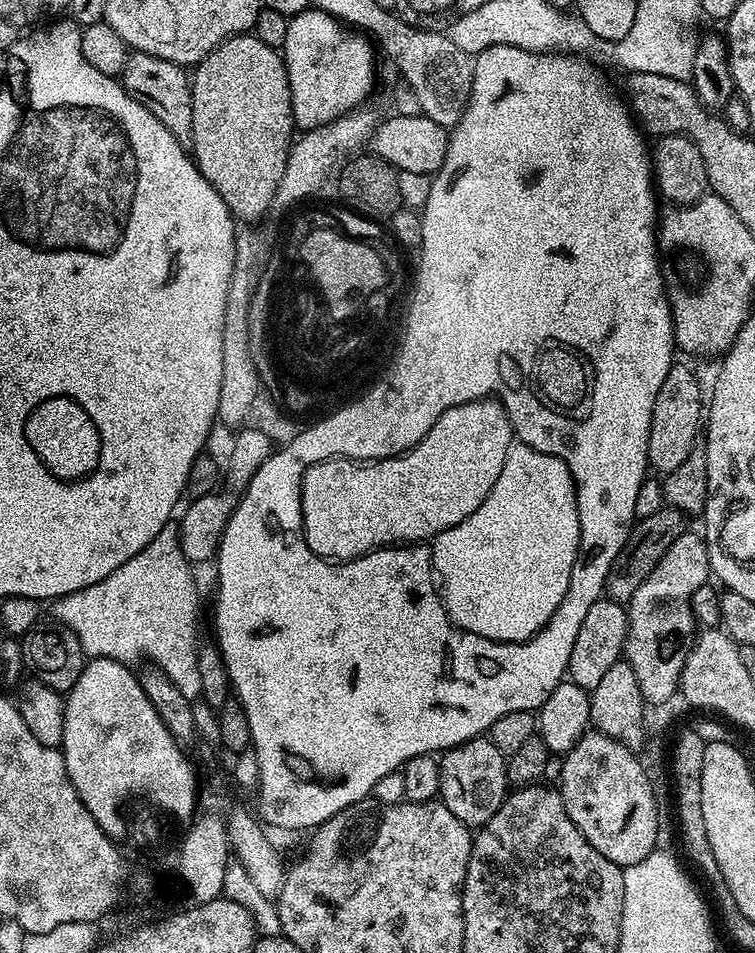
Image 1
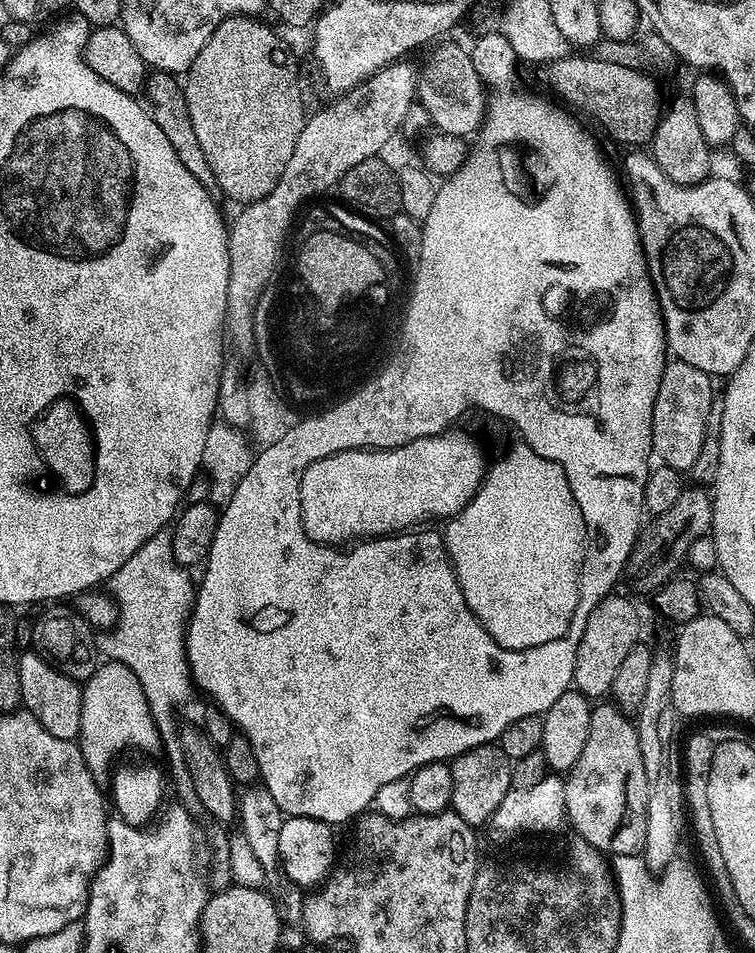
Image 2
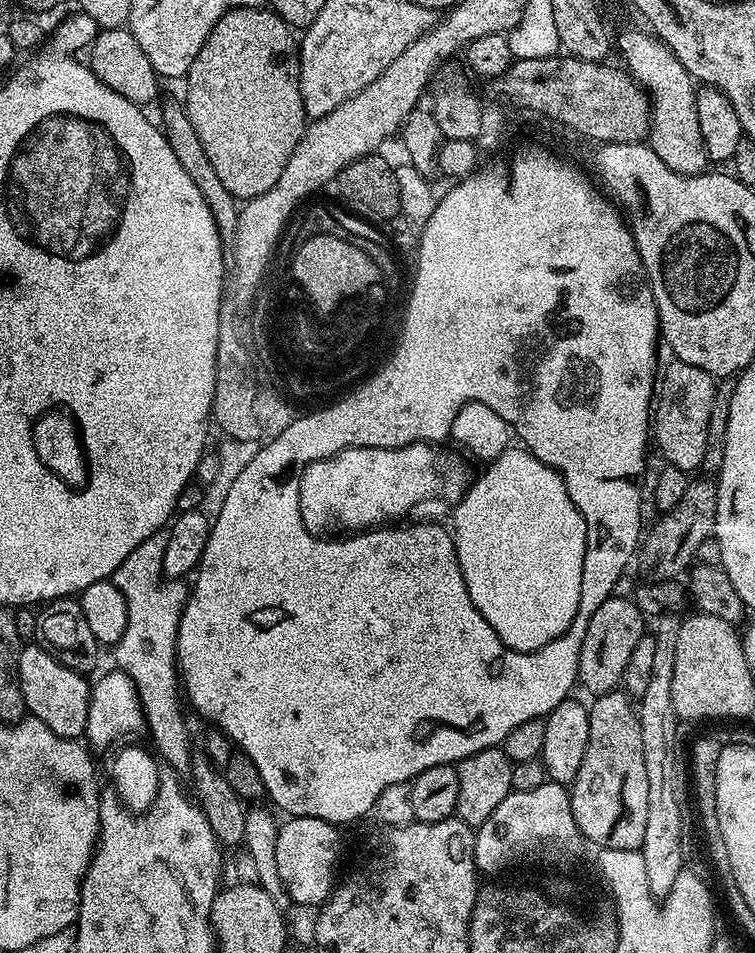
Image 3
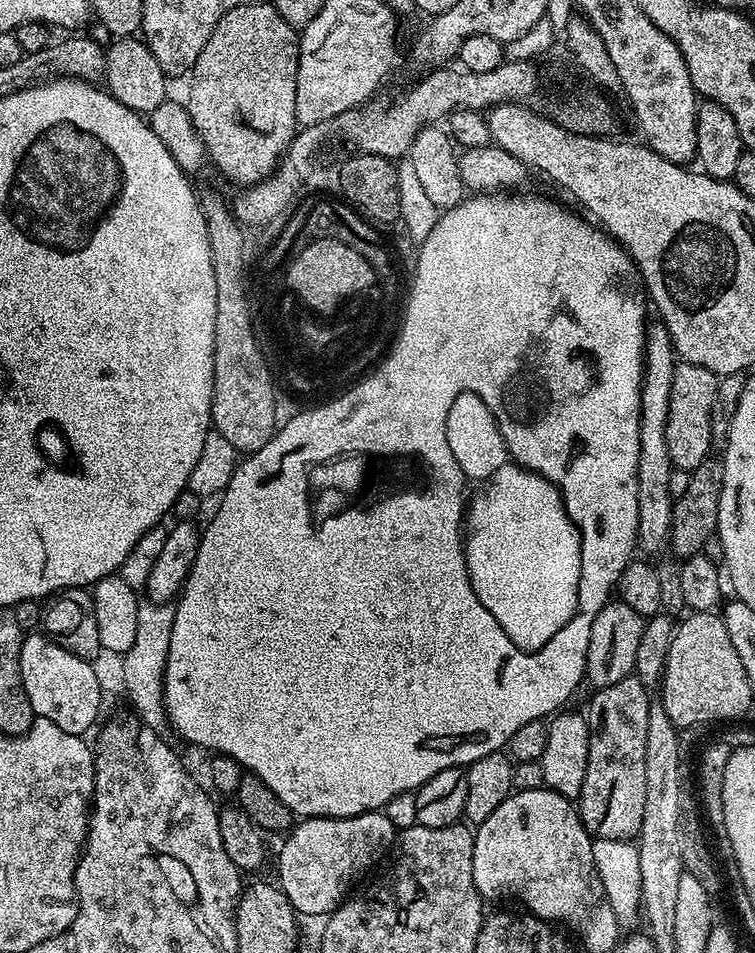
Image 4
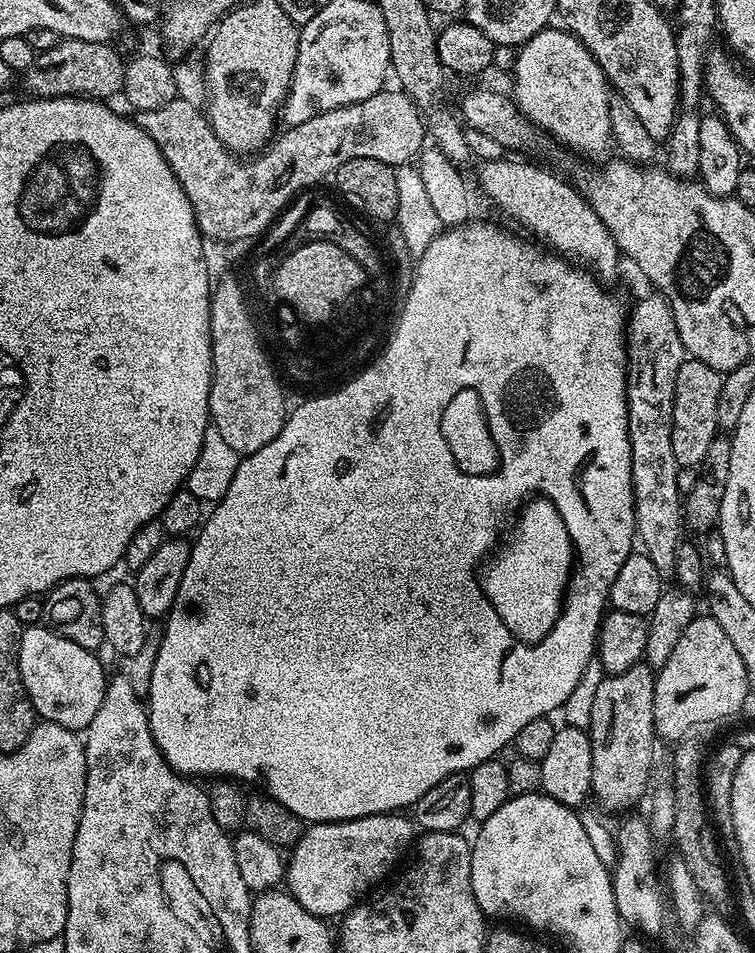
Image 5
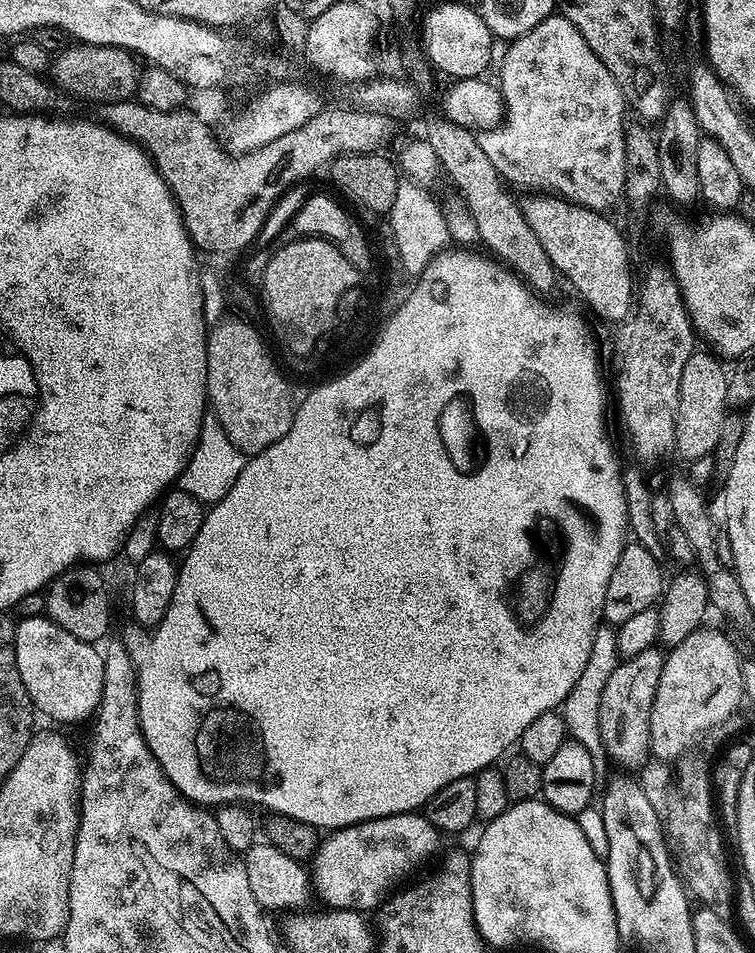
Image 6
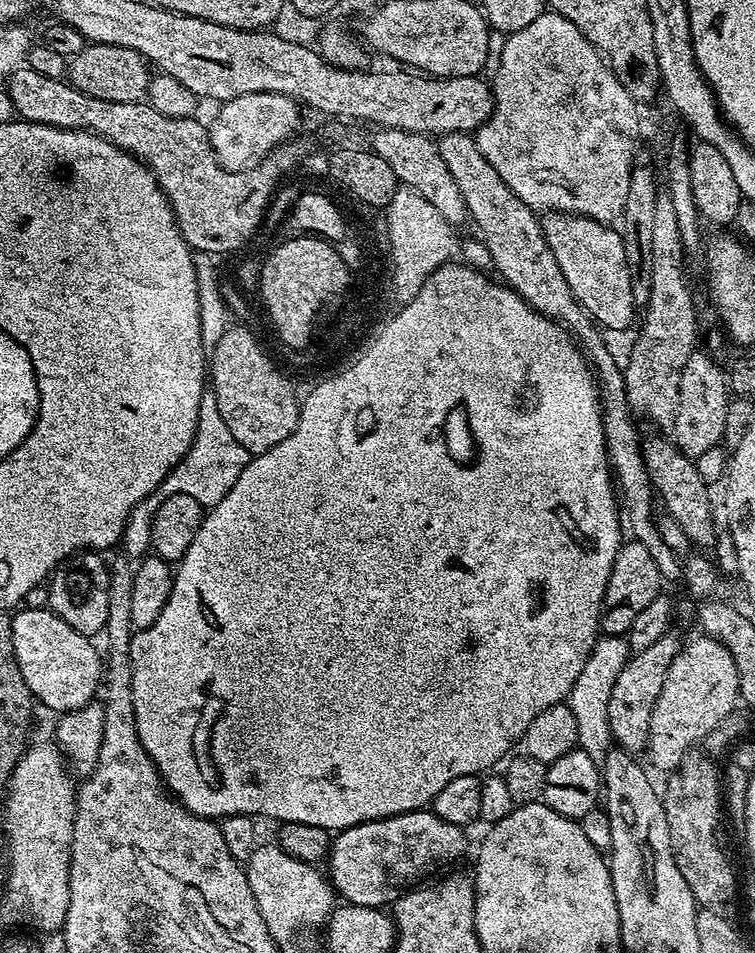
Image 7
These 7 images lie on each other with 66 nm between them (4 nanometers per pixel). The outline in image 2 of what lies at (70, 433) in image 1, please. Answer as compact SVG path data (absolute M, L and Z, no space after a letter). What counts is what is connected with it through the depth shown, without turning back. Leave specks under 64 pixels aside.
M60 397L48 404L29 424L31 440L53 479L69 495L84 493L96 477L96 445L91 425L79 405L70 398Z

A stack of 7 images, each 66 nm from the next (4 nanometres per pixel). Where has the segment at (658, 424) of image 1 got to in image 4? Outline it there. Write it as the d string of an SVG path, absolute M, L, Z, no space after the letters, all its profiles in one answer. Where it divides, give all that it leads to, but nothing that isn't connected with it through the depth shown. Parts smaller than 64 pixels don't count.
M677 363L674 370L674 380L670 382L670 410L666 422L666 450L670 450L670 458L677 469L691 470L697 468L709 459L710 450L713 451L712 431L710 430L710 410L714 410L714 394L716 393L717 376L702 366Z

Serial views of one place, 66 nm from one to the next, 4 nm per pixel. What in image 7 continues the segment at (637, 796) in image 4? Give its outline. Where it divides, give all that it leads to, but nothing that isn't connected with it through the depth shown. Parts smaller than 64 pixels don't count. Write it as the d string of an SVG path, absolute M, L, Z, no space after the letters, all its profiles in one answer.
M675 634L658 638L654 646L646 646L646 650L629 655L622 670L614 681L609 692L608 715L609 734L617 749L631 754L643 753L648 747L650 734L650 718L654 714L654 702L658 702L658 694L662 690L662 682L666 680L666 670L670 670L670 662L679 654L682 640Z

